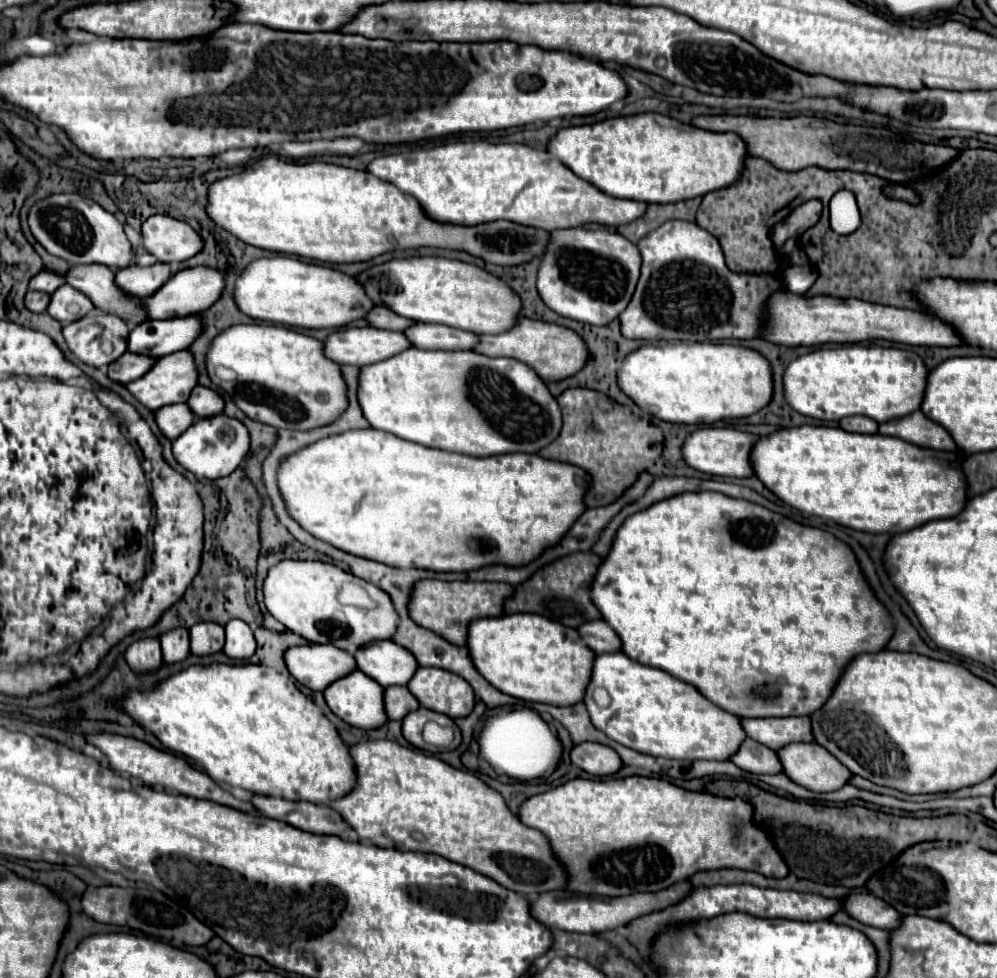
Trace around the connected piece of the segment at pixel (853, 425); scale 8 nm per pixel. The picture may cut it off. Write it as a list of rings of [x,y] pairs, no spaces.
[[[854,415],[854,417],[844,417],[840,421],[840,427],[850,431],[850,433],[876,433],[878,431],[878,423],[870,417],[864,415]]]

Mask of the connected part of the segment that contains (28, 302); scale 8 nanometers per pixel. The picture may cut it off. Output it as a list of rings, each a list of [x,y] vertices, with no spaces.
[[[28,291],[28,293],[26,293],[26,299],[24,299],[24,305],[26,305],[28,311],[44,313],[48,301],[50,301],[50,295],[48,295],[48,293],[42,293],[42,291]]]

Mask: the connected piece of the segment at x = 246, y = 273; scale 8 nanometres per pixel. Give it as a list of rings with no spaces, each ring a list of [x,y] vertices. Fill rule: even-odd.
[[[282,255],[262,257],[248,263],[236,277],[234,301],[236,307],[252,319],[304,329],[338,329],[350,321],[362,319],[374,307],[362,291],[362,285],[350,275]]]

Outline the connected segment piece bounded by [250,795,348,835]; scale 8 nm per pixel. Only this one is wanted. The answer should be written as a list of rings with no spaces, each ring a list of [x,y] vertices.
[[[252,795],[250,803],[254,809],[276,821],[286,821],[302,831],[322,833],[322,835],[340,835],[348,829],[342,817],[326,805],[314,805],[308,801],[286,801],[282,797]]]

